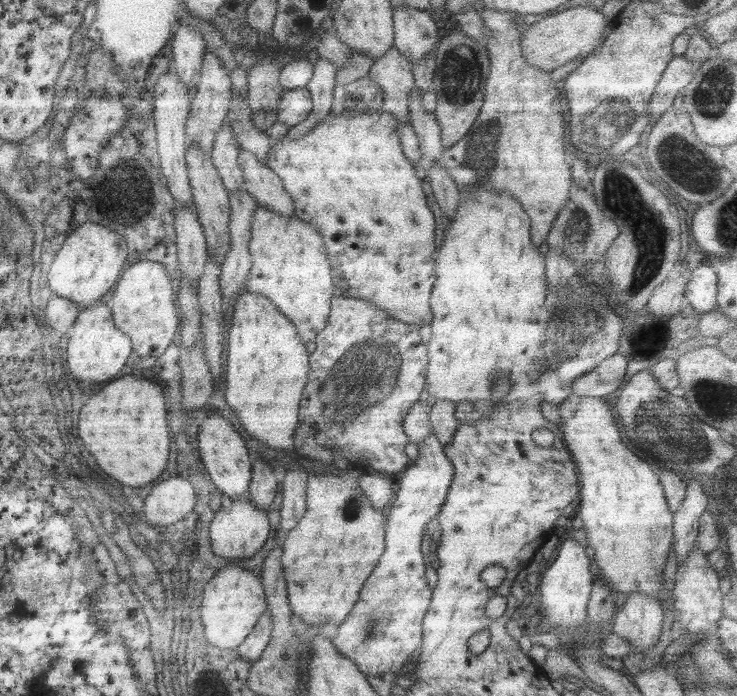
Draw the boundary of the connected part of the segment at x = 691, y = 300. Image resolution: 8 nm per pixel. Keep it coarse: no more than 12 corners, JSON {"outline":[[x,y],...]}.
{"outline":[[702,264],[688,272],[685,305],[697,314],[715,308],[717,279]]}

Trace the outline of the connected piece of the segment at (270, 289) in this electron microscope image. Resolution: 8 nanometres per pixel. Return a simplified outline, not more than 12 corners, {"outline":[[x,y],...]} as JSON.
{"outline":[[256,205],[244,290],[314,341],[333,297],[321,235]]}

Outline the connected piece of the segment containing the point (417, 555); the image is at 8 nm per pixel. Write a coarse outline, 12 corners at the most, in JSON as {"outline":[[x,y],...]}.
{"outline":[[430,432],[394,482],[383,552],[331,640],[364,675],[421,644],[420,550],[453,467]]}

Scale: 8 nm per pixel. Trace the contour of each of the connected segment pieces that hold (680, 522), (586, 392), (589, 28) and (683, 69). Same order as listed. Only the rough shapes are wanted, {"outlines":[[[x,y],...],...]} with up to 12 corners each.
{"outlines":[[[697,480],[672,512],[672,549],[677,565],[696,545],[707,494]],[[605,357],[573,380],[570,394],[605,398],[622,383],[627,357]],[[589,4],[522,28],[521,57],[549,73],[591,54],[609,24]],[[675,55],[655,85],[648,120],[655,123],[693,78],[695,65]]]}

